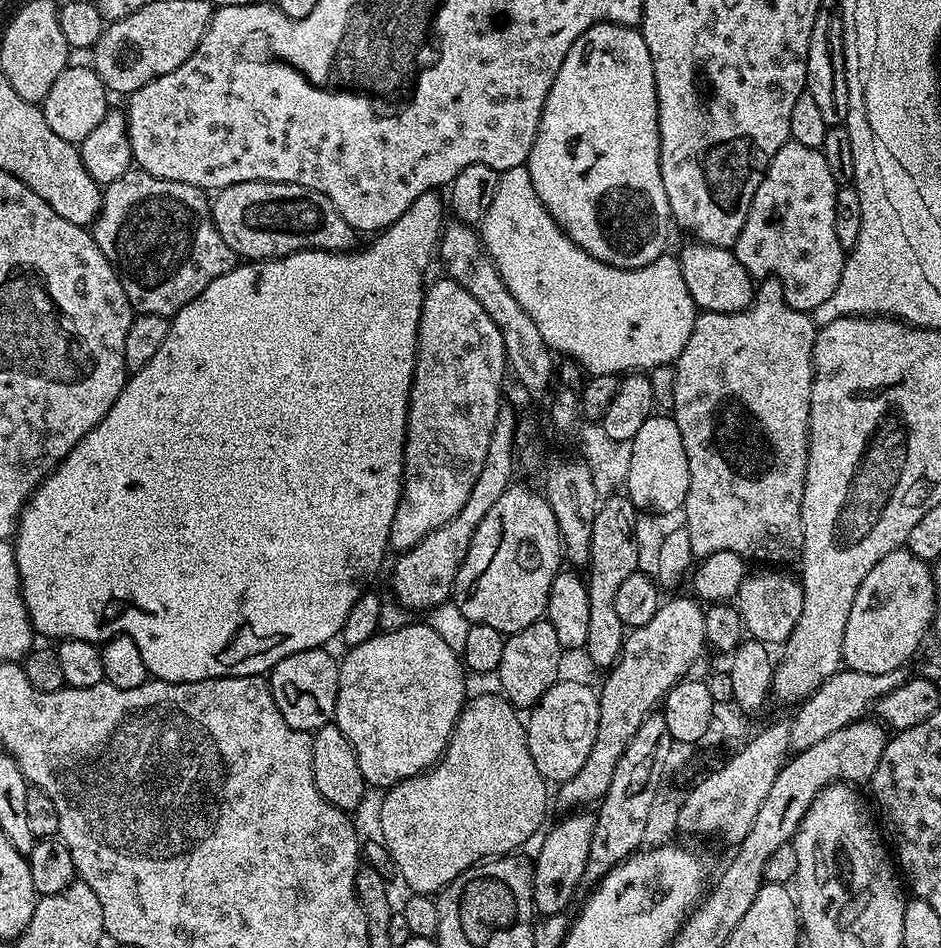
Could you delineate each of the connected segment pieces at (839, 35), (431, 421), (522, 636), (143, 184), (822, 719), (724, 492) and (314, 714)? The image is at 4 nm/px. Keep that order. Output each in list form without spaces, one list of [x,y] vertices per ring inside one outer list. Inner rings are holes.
[[[825,6],[818,10],[818,18],[814,18],[814,30],[810,30],[810,46],[806,54],[806,90],[818,105],[823,120],[830,126],[847,125],[849,79],[850,68],[844,55],[842,18],[835,7]]]
[[[441,278],[427,285],[424,305],[418,326],[416,343],[416,365],[408,403],[408,425],[404,443],[404,479],[400,486],[400,501],[394,514],[394,526],[390,526],[389,545],[397,553],[412,548],[426,534],[446,526],[450,518],[466,506],[474,482],[486,458],[490,446],[490,434],[494,434],[494,418],[502,407],[500,391],[504,388],[506,376],[506,350],[500,328],[494,326],[494,318],[482,310],[478,298],[470,294],[458,282]]]
[[[547,618],[526,626],[526,630],[511,633],[505,639],[502,650],[502,662],[498,669],[500,688],[505,700],[511,702],[517,710],[531,710],[536,703],[561,679],[560,655],[562,649],[558,642],[558,633],[550,626]]]
[[[129,170],[106,185],[100,201],[100,212],[90,228],[96,244],[106,254],[120,275],[122,290],[137,313],[158,314],[169,318],[176,315],[186,302],[198,298],[214,278],[236,267],[238,257],[218,234],[212,221],[212,206],[207,191],[186,182],[170,182],[143,170]]]
[[[844,668],[836,672],[807,700],[795,709],[796,717],[791,717],[789,746],[793,753],[814,746],[814,742],[822,742],[826,734],[834,734],[834,730],[842,730],[842,726],[853,724],[855,720],[865,719],[877,707],[877,704],[890,690],[898,690],[906,679],[904,668],[886,674],[862,674],[853,668]]]
[[[769,278],[759,281],[758,287],[755,289],[752,297],[752,304],[748,308],[743,308],[740,312],[700,312],[694,322],[694,330],[690,334],[690,342],[686,342],[686,350],[682,350],[680,357],[676,359],[674,371],[676,377],[672,380],[672,409],[670,415],[676,421],[678,426],[678,434],[682,434],[682,446],[686,446],[686,462],[690,462],[690,490],[686,494],[686,502],[682,509],[683,527],[688,529],[690,534],[690,546],[692,547],[692,555],[696,558],[703,558],[710,554],[718,554],[719,552],[733,552],[744,557],[745,561],[761,560],[764,566],[784,566],[780,564],[795,565],[800,559],[800,551],[802,550],[802,542],[804,541],[804,527],[802,526],[802,494],[806,486],[806,462],[808,461],[808,419],[810,418],[810,396],[812,394],[812,355],[814,354],[814,342],[818,325],[811,315],[806,312],[794,310],[787,302],[784,301],[784,291],[779,280]]]
[[[324,648],[302,650],[298,654],[290,654],[290,658],[282,658],[282,662],[275,664],[270,673],[272,697],[282,718],[286,718],[286,722],[294,730],[309,734],[333,723],[338,702],[339,677],[337,657],[332,657]]]

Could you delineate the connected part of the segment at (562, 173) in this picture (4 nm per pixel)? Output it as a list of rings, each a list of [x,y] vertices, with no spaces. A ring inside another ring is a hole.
[[[595,24],[586,29],[570,46],[564,55],[562,66],[550,86],[550,94],[546,94],[546,106],[542,106],[542,118],[538,122],[538,134],[534,138],[534,146],[528,155],[526,165],[530,174],[530,182],[534,182],[534,190],[546,206],[546,210],[558,222],[558,226],[586,254],[598,258],[604,264],[615,268],[644,268],[658,257],[665,255],[668,244],[668,224],[673,223],[670,202],[666,198],[666,186],[662,186],[662,166],[660,165],[660,131],[658,130],[658,94],[654,86],[654,62],[650,58],[650,50],[646,50],[646,42],[639,27],[627,28],[624,24]]]

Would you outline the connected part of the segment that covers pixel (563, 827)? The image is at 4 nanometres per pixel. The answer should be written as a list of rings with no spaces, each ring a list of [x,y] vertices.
[[[576,810],[560,820],[548,833],[536,852],[532,869],[532,903],[541,917],[559,916],[584,884],[586,858],[590,858],[590,840],[594,838],[596,816],[588,810]]]

